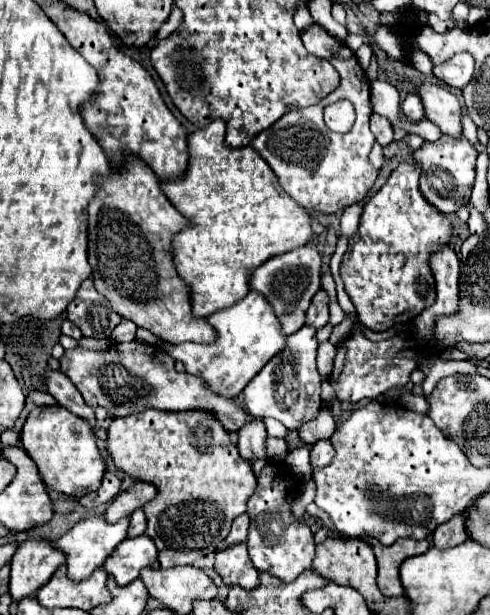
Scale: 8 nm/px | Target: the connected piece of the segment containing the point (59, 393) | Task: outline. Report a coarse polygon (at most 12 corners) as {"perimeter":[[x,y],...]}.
{"perimeter":[[47,369],[47,391],[95,427],[95,413],[61,371]]}

